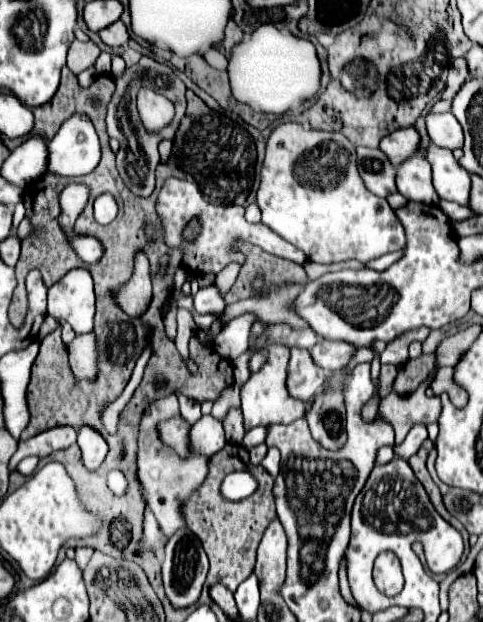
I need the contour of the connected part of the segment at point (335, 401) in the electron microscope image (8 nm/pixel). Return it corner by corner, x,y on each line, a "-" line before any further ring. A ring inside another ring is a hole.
368,348
354,350
354,358
350,358
348,366
334,372
324,388
316,394
312,406
304,412
304,418
310,424
314,440
328,448
338,450
346,442
346,408
344,408
344,376
360,362
370,362
372,352

